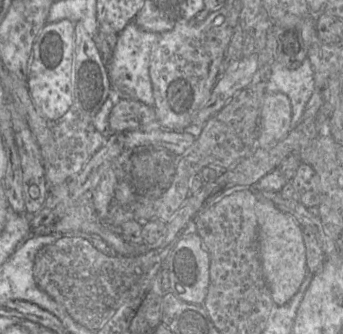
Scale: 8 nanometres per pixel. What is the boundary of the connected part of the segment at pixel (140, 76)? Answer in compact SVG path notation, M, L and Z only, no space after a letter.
M134 21L129 22L117 35L113 57L106 64L106 68L112 89L118 95L154 106L149 66L151 52L159 41L159 37L158 33L142 30Z

